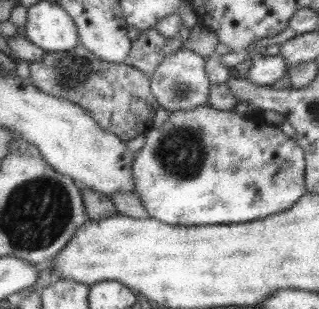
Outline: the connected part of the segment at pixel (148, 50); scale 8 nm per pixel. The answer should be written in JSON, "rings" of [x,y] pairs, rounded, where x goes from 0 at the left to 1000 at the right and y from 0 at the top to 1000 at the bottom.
{"rings":[[[473,87],[458,100],[439,100],[433,120],[411,136],[389,207],[420,217],[470,252],[502,197],[571,146],[561,117],[508,120]]]}

